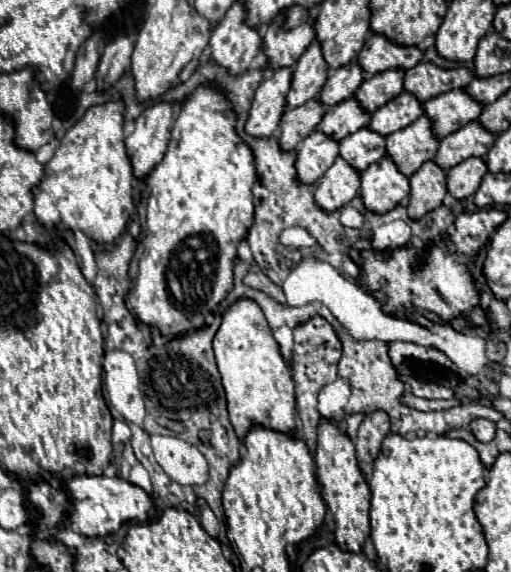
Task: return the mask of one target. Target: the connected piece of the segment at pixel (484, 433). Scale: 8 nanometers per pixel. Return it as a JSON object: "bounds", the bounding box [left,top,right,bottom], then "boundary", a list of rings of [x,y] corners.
{"bounds":[469,420,495,442],"boundary":[[[473,420],[469,428],[481,442],[491,442],[495,436],[495,424],[491,420]]]}

